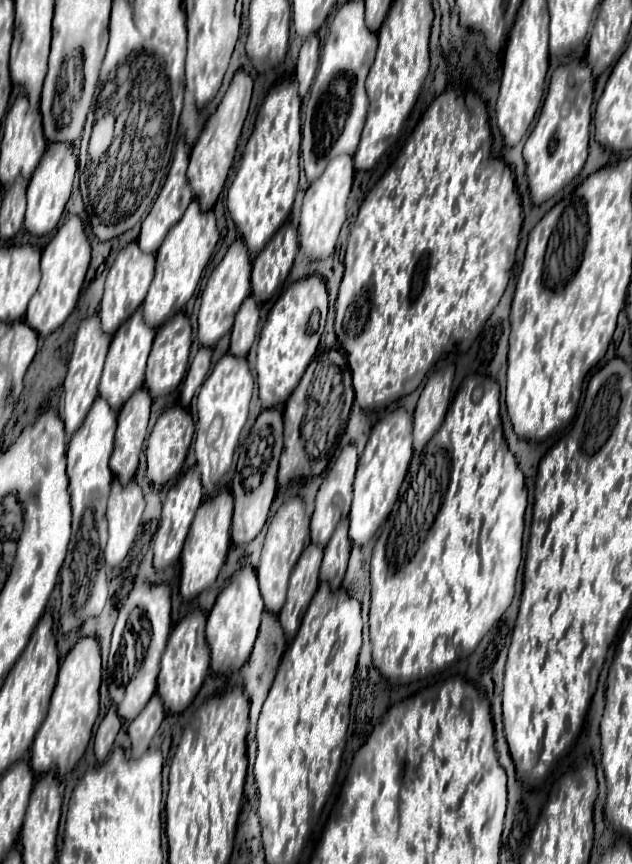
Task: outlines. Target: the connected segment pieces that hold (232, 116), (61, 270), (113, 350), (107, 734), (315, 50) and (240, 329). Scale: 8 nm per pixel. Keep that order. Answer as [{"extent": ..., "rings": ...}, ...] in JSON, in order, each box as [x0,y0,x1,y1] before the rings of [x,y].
[{"extent":[187,69,253,211],"rings":[[[239,69],[233,75],[233,79],[231,79],[221,103],[217,105],[215,113],[207,119],[207,123],[205,123],[205,127],[203,127],[203,131],[201,131],[193,151],[191,151],[189,169],[187,169],[187,181],[189,181],[191,191],[199,199],[199,205],[201,205],[203,211],[209,211],[215,205],[215,201],[217,201],[217,197],[219,197],[219,193],[221,193],[221,189],[225,185],[229,167],[231,167],[233,157],[235,157],[241,127],[243,127],[243,121],[247,117],[251,91],[253,91],[251,77],[243,69]]]},{"extent":[25,215,91,337],"rings":[[[69,215],[65,223],[57,229],[55,237],[43,249],[41,283],[39,283],[37,293],[31,297],[27,313],[25,313],[25,321],[29,323],[29,327],[33,327],[39,333],[39,337],[47,337],[57,327],[61,327],[63,321],[73,311],[85,273],[87,273],[87,267],[89,267],[89,259],[91,259],[91,247],[83,231],[83,223],[77,215]]]},{"extent":[99,307,155,411],"rings":[[[141,307],[115,331],[109,353],[107,353],[107,359],[105,359],[105,369],[103,369],[103,375],[101,375],[101,383],[99,383],[99,397],[103,397],[113,407],[113,411],[119,411],[121,405],[129,399],[129,395],[133,391],[137,391],[137,387],[143,385],[145,363],[147,363],[147,355],[151,351],[153,337],[155,337],[155,331],[145,325]]]},{"extent":[93,707,123,761],"rings":[[[111,707],[111,709],[107,711],[107,715],[103,717],[97,733],[95,733],[93,751],[95,751],[97,761],[105,761],[105,759],[107,759],[107,755],[109,755],[109,751],[111,751],[111,745],[113,745],[117,733],[119,733],[121,725],[123,725],[123,719],[117,715],[117,709]]]},{"extent":[295,35,319,97],"rings":[[[309,35],[301,45],[297,67],[295,67],[295,79],[297,79],[297,85],[299,85],[301,97],[311,87],[311,81],[313,81],[315,71],[317,71],[317,61],[319,61],[319,37]]]},{"extent":[229,295,259,357],"rings":[[[249,295],[243,301],[243,305],[237,313],[237,319],[233,323],[229,353],[233,353],[237,357],[245,357],[257,337],[257,327],[259,327],[259,305],[257,305],[255,297]]]}]

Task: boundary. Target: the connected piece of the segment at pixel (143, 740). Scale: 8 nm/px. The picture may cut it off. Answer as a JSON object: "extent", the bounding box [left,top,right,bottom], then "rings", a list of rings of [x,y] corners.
{"extent":[127,695,165,757],"rings":[[[153,695],[149,699],[149,703],[145,705],[145,709],[127,727],[127,733],[129,733],[131,743],[133,743],[133,757],[143,755],[147,751],[163,717],[165,717],[165,707],[161,703],[161,697]]]}

